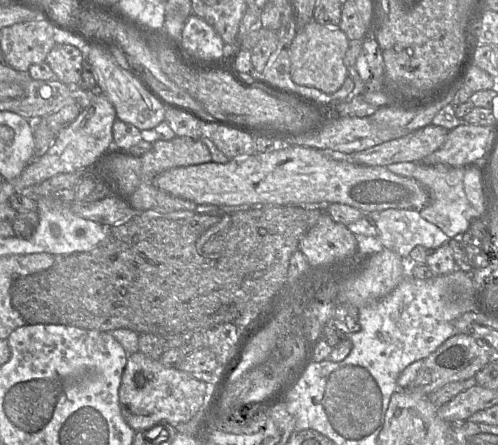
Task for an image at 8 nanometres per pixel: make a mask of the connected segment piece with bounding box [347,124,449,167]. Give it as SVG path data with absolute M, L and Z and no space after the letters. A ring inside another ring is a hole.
M433 124L408 135L350 154L347 162L363 166L388 166L400 162L421 162L444 144L449 130Z

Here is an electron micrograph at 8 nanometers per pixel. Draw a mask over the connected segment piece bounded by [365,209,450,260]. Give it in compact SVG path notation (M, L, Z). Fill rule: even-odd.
M387 209L365 213L372 217L383 248L408 260L416 246L430 250L448 244L450 238L437 226L421 217L420 212L404 209Z

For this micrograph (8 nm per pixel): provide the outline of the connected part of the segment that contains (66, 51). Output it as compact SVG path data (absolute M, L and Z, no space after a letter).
M56 44L46 57L55 79L70 86L79 87L82 78L83 55L69 44Z

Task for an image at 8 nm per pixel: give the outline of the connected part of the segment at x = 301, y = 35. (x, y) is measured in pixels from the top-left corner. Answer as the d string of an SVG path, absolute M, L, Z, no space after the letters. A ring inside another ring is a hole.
M315 20L300 27L288 48L293 81L298 85L315 87L325 93L339 90L348 76L345 55L349 42L347 35L339 27L328 27Z

